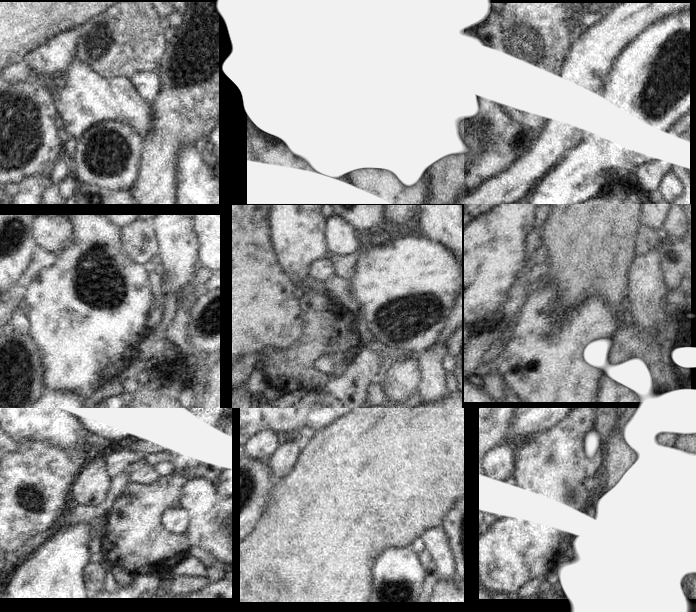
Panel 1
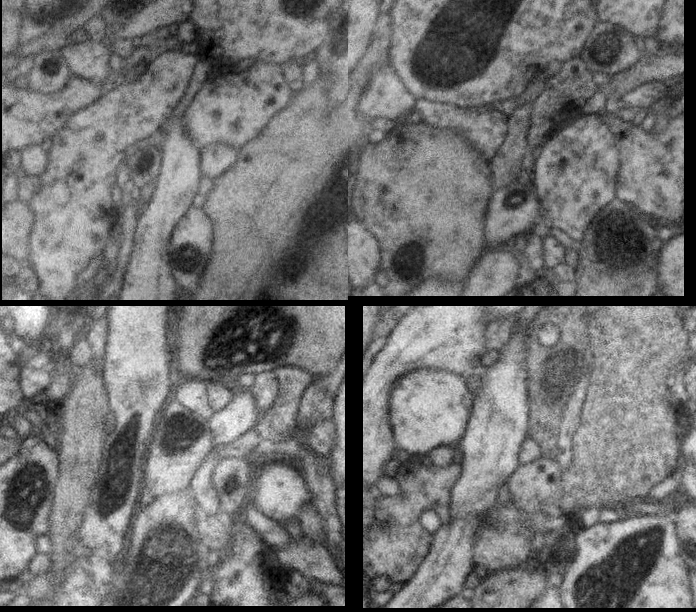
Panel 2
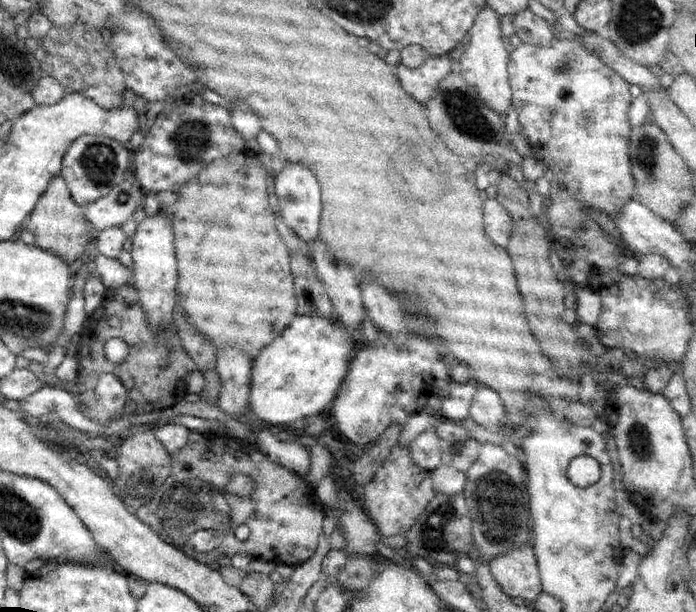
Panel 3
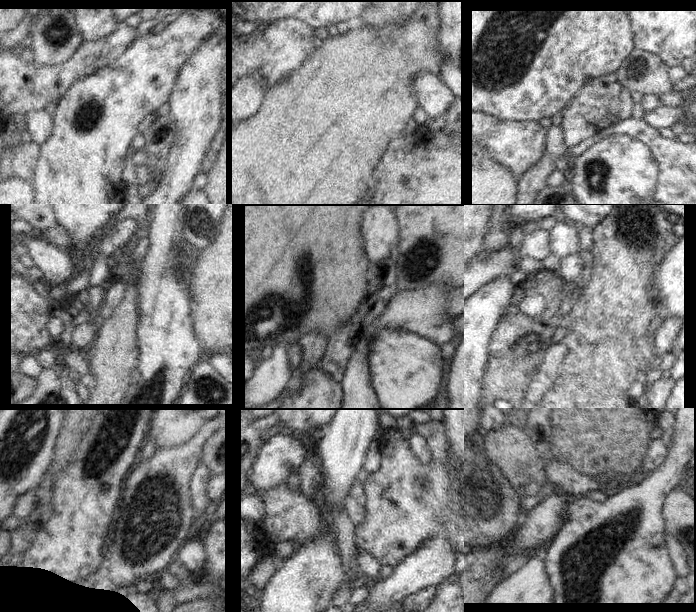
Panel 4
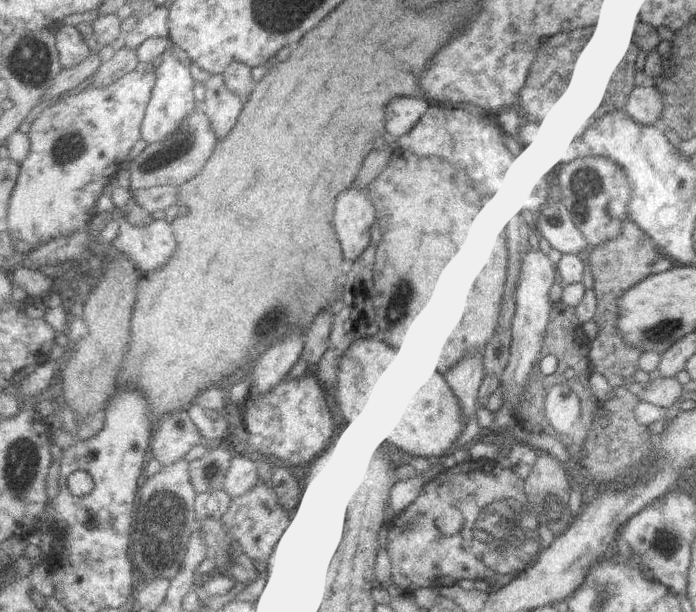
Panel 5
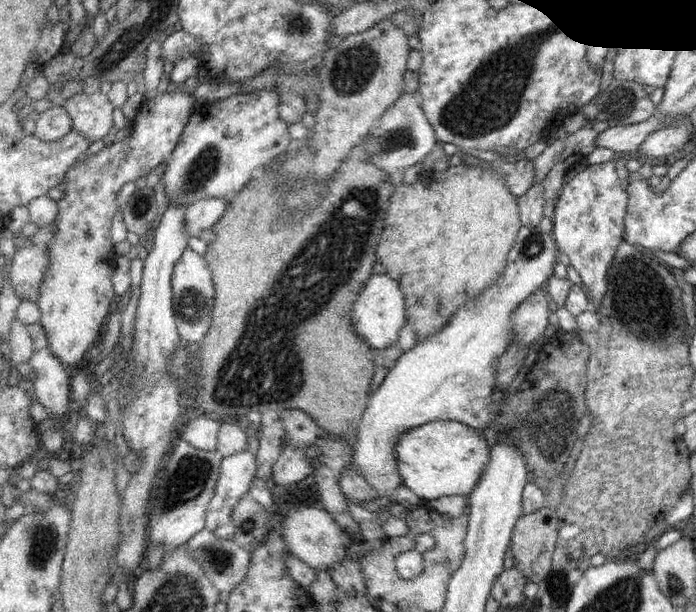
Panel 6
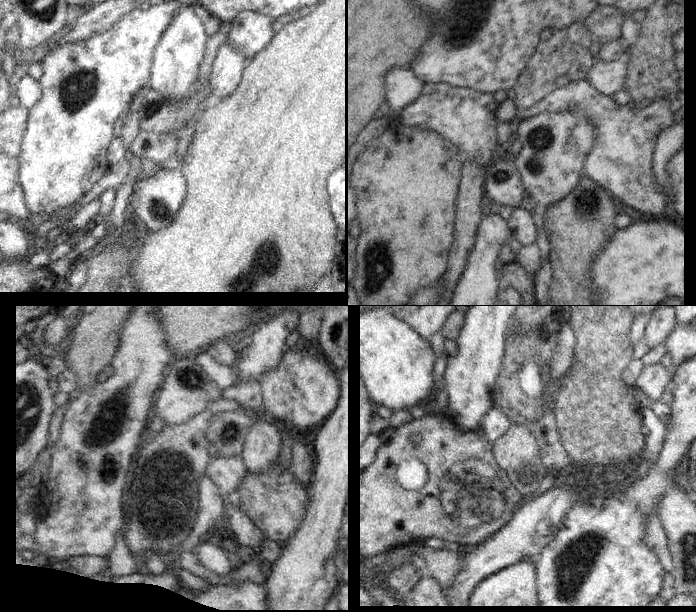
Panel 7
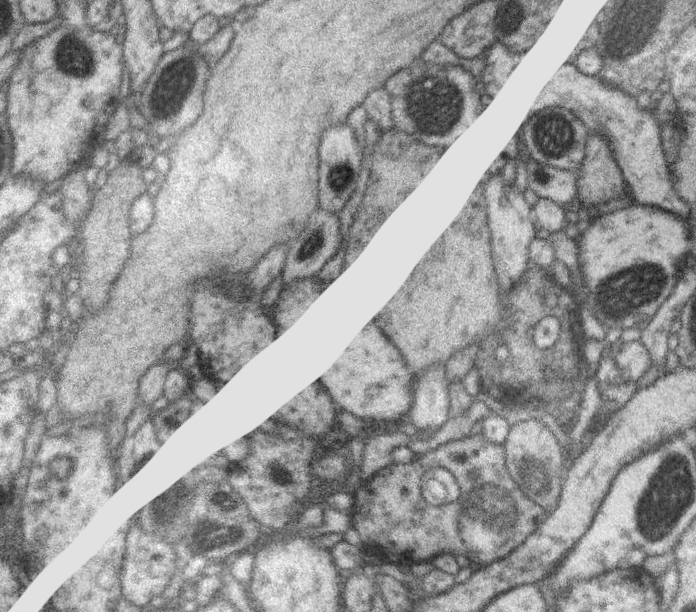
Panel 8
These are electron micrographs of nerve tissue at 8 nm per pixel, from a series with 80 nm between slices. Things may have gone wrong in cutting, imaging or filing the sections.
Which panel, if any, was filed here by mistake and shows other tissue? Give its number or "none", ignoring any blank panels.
none

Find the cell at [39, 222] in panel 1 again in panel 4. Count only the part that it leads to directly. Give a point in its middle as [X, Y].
[97, 23]

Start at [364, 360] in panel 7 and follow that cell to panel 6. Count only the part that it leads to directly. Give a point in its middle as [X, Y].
[446, 459]

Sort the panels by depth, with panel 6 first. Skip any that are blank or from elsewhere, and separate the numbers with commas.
6, 2, 4, 7, 5, 3, 8, 1

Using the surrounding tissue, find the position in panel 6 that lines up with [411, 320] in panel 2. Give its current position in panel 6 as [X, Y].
[405, 371]

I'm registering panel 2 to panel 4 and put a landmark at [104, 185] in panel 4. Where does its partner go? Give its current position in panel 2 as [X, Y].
[98, 209]

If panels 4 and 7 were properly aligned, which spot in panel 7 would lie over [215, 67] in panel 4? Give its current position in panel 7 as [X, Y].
[191, 52]

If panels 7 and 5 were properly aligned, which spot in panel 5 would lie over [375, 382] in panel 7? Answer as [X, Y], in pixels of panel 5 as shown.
[409, 437]

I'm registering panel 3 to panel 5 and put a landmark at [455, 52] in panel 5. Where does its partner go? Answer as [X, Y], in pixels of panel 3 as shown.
[183, 48]

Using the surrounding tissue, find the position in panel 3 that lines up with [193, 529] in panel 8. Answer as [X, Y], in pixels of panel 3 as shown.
[474, 534]

